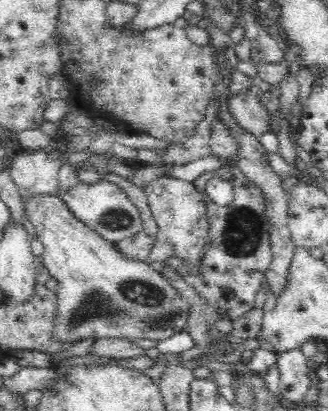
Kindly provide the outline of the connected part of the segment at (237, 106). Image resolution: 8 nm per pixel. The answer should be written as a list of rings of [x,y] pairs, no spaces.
[[[242,90],[227,100],[227,107],[235,117],[236,124],[242,125],[247,132],[262,136],[270,132],[269,114],[252,90]]]

